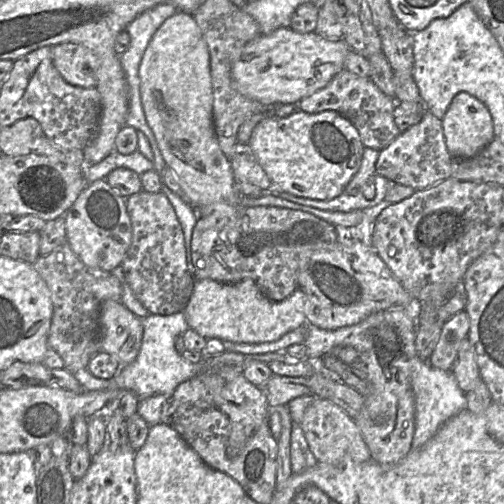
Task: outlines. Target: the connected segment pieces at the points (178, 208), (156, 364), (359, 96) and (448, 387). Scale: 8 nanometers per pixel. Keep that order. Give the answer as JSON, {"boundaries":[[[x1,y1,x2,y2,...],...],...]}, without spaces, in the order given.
{"boundaries":[[[163,183,160,191,166,195,175,210,184,236,187,268,189,273,194,276,194,266,191,260,191,240,198,219,197,211,183,197,171,192]],[[183,312,171,315,148,314,142,319,143,338,137,358,127,367,120,370,115,376,109,379,101,379,93,376,88,369,80,369,74,372,75,378,86,391,115,389,130,391,138,400,153,395,164,395,171,397,175,388,182,382,200,374,208,369,220,369,221,367,242,368,249,360,260,361,269,364,273,361,282,361,286,354,284,351,270,352,266,354,241,354,233,351,225,351,220,354,203,356,198,363,190,363,183,359,175,350,174,342,178,335,182,335,188,328]],[[343,69,322,89,297,103,299,110,306,113,335,111,347,118,357,129,364,147,381,151,401,133,394,121,396,100,385,95,370,77,359,77]],[[415,346,411,359,407,359,400,351,394,353,393,366,396,366,402,374,407,374,408,372,415,398,415,430,411,448,421,448,436,434,443,424,467,409,467,400,453,372,433,367,428,360,424,361,419,358]]]}

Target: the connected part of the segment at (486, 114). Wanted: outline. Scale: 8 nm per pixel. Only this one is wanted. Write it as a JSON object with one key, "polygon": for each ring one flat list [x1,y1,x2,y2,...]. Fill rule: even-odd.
{"polygon":[[467,92,455,95,440,120,445,144,453,160,472,158,494,140,494,126,489,110,484,103]]}

